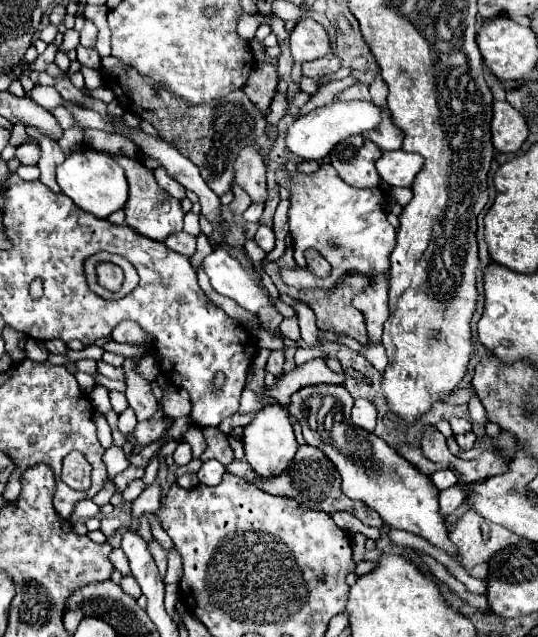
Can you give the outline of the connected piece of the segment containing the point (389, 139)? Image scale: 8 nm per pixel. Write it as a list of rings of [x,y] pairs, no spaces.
[[[379,107],[379,109],[381,109],[381,125],[375,131],[363,133],[363,135],[367,139],[371,139],[375,145],[379,145],[381,151],[401,149],[401,143],[403,143],[401,129],[395,127],[395,123],[391,121],[391,115],[389,115],[389,111],[385,107]]]

